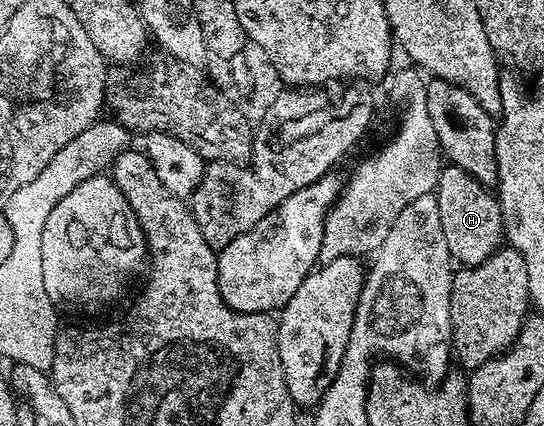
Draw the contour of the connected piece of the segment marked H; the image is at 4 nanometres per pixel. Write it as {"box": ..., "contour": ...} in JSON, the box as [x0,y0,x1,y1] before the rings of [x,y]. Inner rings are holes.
{"box":[434,165,505,267],"contour":[[[451,165],[441,166],[434,194],[438,201],[438,218],[442,220],[442,237],[446,237],[446,245],[457,264],[470,267],[478,265],[482,261],[486,261],[486,257],[499,251],[505,242],[504,218],[500,200],[493,192],[491,195],[488,191],[491,190],[485,184],[479,183],[470,173],[466,173],[466,169]]]}

